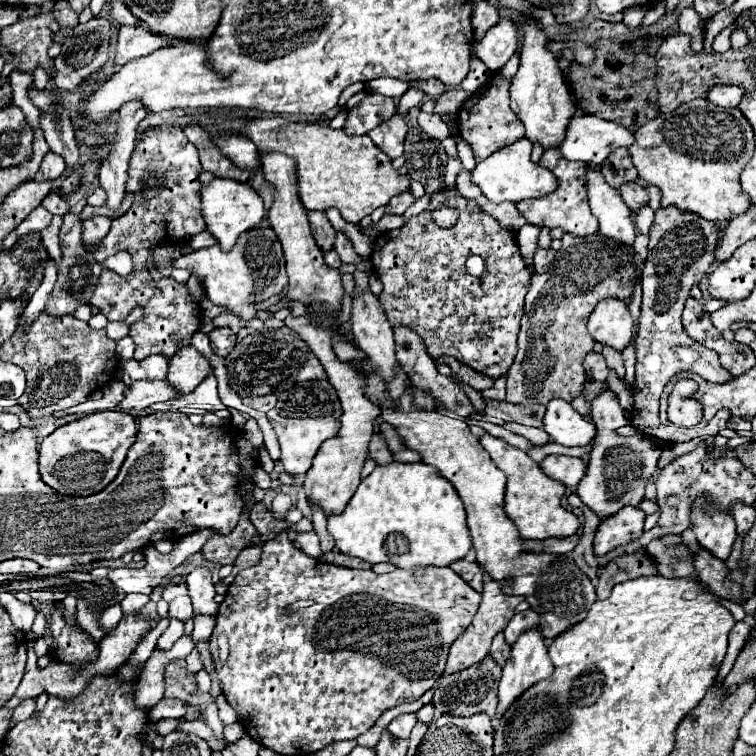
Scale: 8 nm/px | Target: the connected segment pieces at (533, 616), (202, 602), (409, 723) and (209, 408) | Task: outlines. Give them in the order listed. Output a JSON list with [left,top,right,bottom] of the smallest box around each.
[[504,610,538,646],[186,568,218,616],[388,714,416,738],[152,374,224,414]]

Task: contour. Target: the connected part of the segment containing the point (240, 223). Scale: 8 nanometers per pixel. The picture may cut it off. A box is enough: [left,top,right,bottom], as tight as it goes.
[200,178,264,252]

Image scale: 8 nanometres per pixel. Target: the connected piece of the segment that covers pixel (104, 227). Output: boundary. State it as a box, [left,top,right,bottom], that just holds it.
[82,216,110,246]

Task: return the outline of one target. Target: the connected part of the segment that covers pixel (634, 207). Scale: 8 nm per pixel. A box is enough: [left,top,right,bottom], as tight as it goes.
[620,182,650,214]

